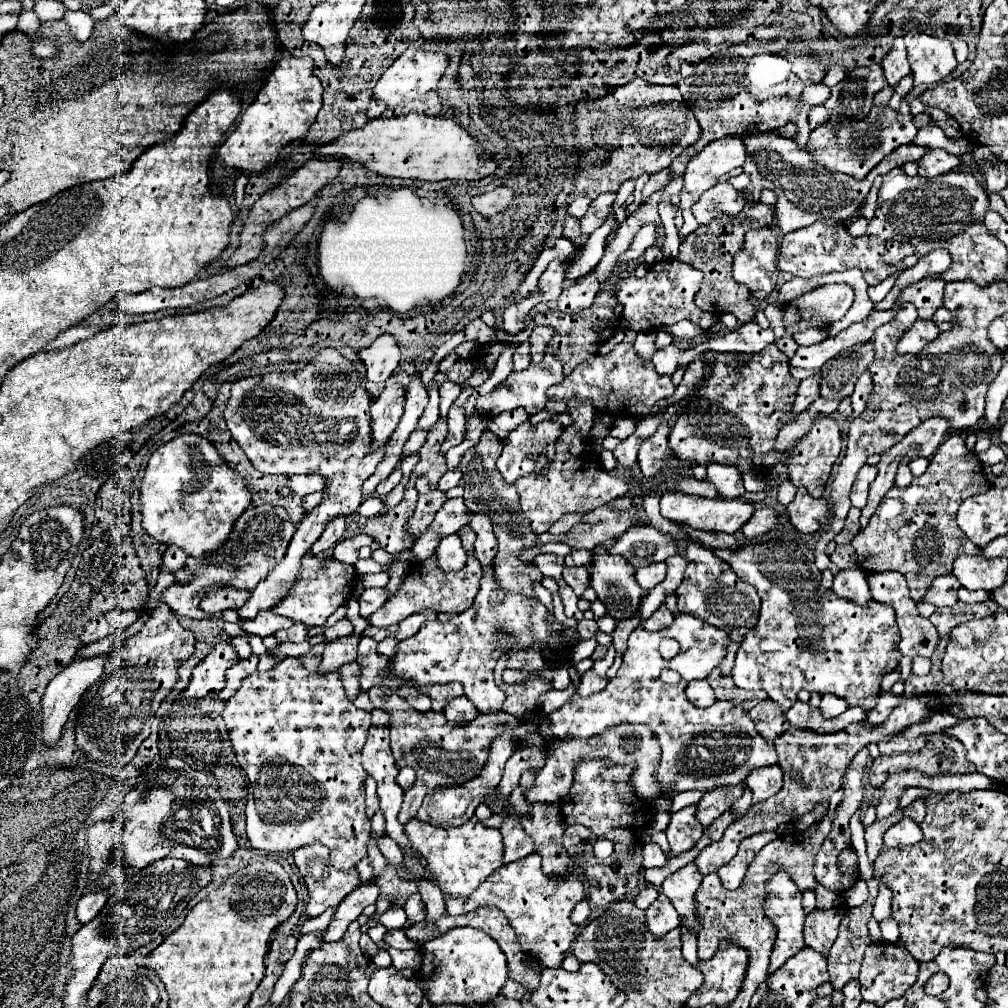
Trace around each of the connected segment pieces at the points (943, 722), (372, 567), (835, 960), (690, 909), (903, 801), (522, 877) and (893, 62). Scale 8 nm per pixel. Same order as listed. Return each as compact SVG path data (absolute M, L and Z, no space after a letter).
M934 712L930 720L918 722L916 726L910 726L910 728L908 728L908 730L904 730L902 734L910 736L910 738L916 738L918 734L928 736L928 734L936 734L936 732L942 732L942 730L946 730L946 728L954 726L954 724L958 724L960 720L962 720L962 718L958 718L958 716L950 714L950 712Z
M368 558L368 560L358 560L354 566L356 566L356 570L358 570L360 574L374 574L374 572L384 572L384 564L378 564L378 562L374 562L372 558Z
M874 878L868 880L870 896L864 902L864 906L848 908L842 918L838 938L826 956L830 984L834 986L834 990L842 990L846 986L846 982L858 978L864 950L870 946L866 920L872 916L872 906L874 906L874 898L878 894L878 886L880 884L876 884Z
M690 862L678 872L670 874L662 884L662 892L670 898L676 912L680 912L684 920L684 924L680 926L682 932L698 934L702 928L702 918L696 914L696 900L694 900L702 878L704 876L696 868L696 862Z
M908 788L908 790L904 790L904 794L902 794L902 798L900 798L900 808L904 808L904 806L908 806L912 800L916 800L916 798L926 798L926 796L930 796L932 794L932 790L924 790L924 788Z
M532 852L522 860L512 864L504 864L500 870L488 876L470 896L460 898L444 898L446 912L450 916L458 916L470 912L478 906L496 906L504 912L510 926L516 932L516 940L522 950L536 960L540 960L546 968L556 968L564 960L564 952L572 946L576 936L576 926L570 922L570 912L584 898L584 886L578 878L549 878L540 870L542 858Z
M902 36L894 40L892 50L882 60L882 68L884 68L886 82L890 86L896 86L900 82L900 78L910 74L910 66L908 66L908 60L906 60L906 50L904 50L904 38Z

